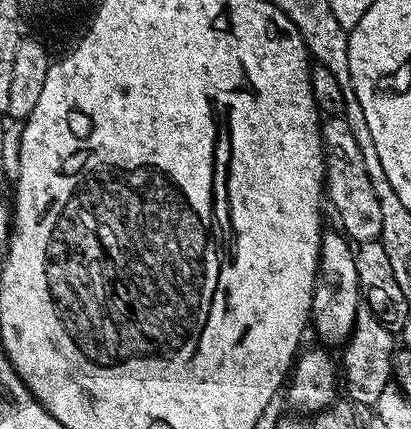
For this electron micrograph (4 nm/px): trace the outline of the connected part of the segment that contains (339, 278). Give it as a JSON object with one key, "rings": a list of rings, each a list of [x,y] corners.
{"rings":[[[339,230],[325,234],[320,241],[320,264],[316,270],[316,280],[312,290],[312,310],[310,323],[328,343],[343,344],[355,325],[355,313],[362,302],[358,285],[356,252],[353,244]]]}

